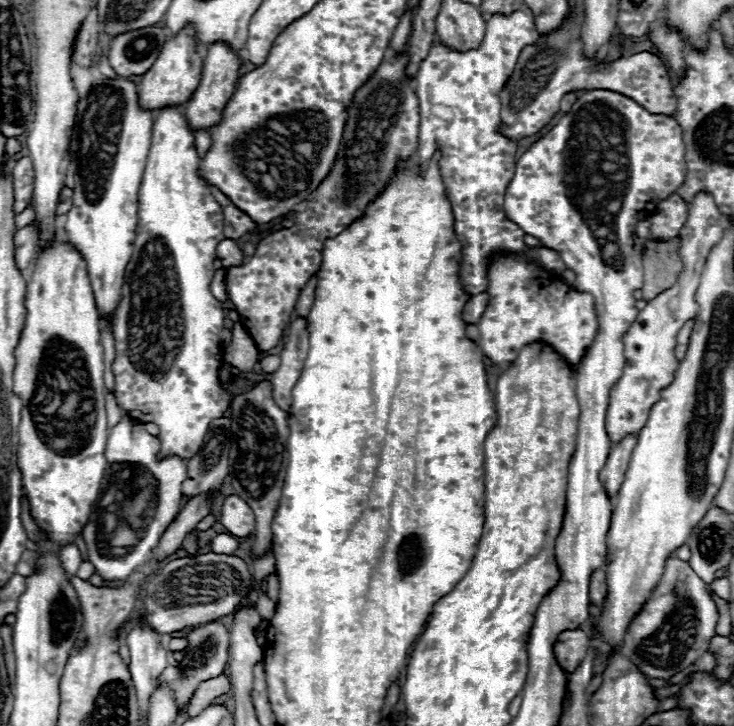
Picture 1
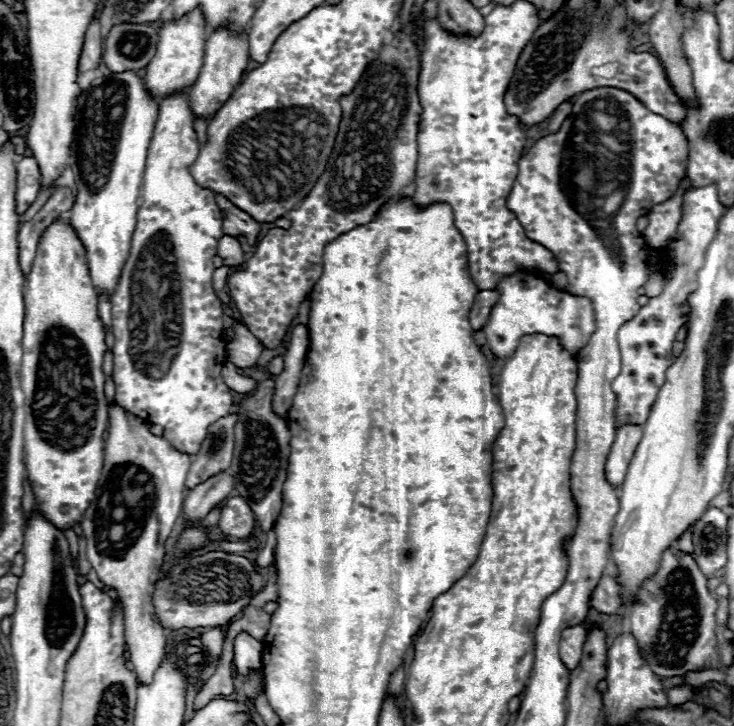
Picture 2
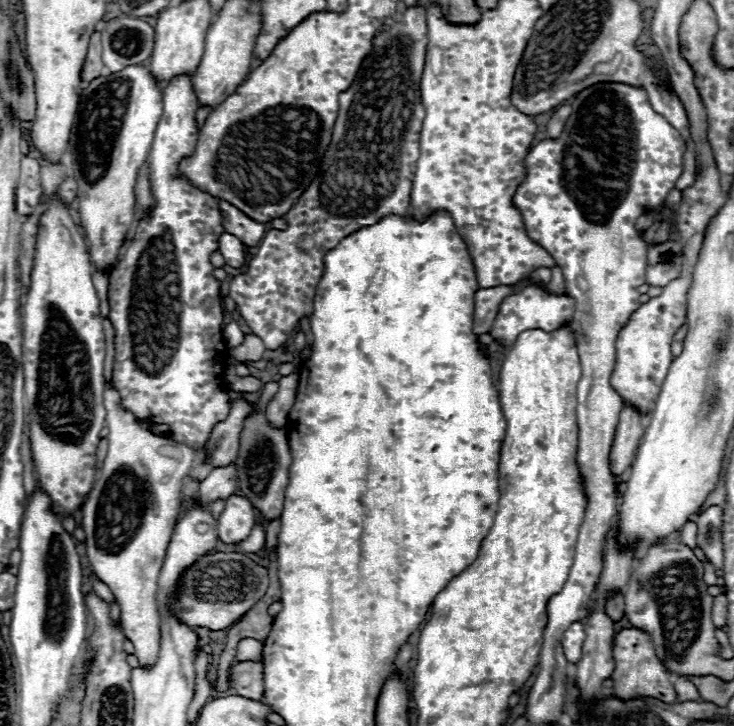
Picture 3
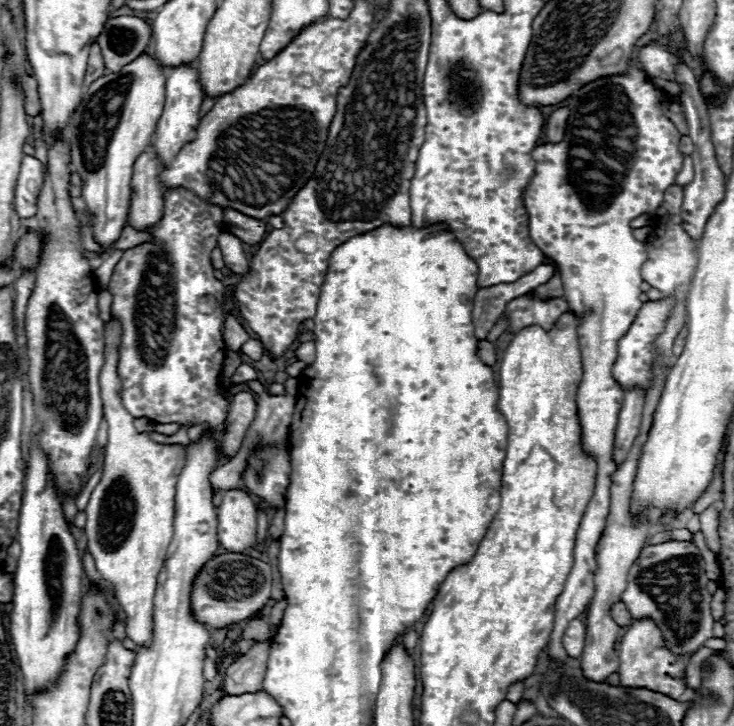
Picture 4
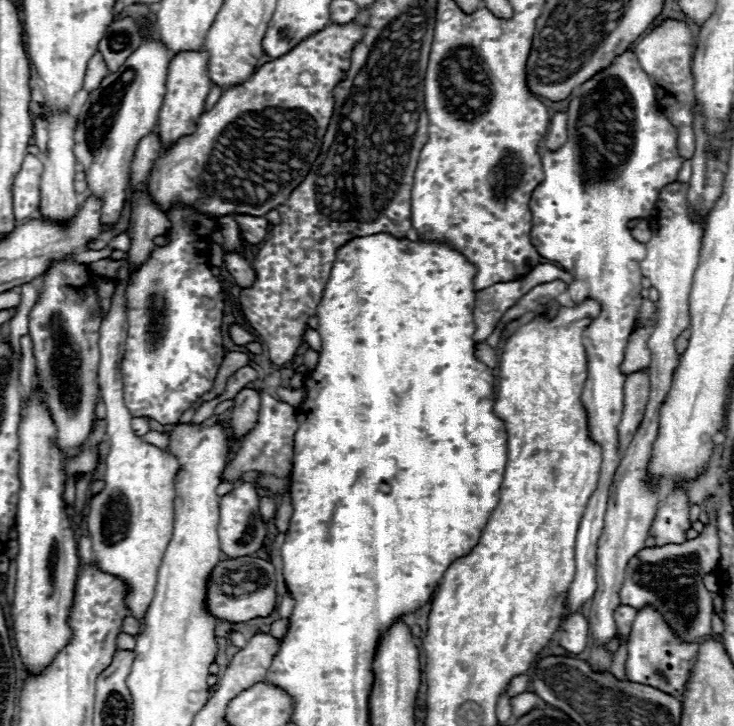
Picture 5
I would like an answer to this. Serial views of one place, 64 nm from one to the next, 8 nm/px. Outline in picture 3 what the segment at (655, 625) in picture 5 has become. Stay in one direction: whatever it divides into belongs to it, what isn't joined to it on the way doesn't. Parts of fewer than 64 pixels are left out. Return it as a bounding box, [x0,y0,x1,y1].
[612,628,676,702]

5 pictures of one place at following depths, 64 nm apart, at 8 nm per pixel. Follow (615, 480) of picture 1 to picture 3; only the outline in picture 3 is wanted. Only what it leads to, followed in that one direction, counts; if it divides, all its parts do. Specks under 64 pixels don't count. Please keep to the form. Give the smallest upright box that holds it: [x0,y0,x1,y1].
[610,406,644,476]

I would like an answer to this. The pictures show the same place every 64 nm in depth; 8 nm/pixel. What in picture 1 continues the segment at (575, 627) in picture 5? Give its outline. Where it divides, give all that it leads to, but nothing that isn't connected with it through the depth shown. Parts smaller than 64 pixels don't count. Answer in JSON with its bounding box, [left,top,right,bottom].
[554,630,590,672]

